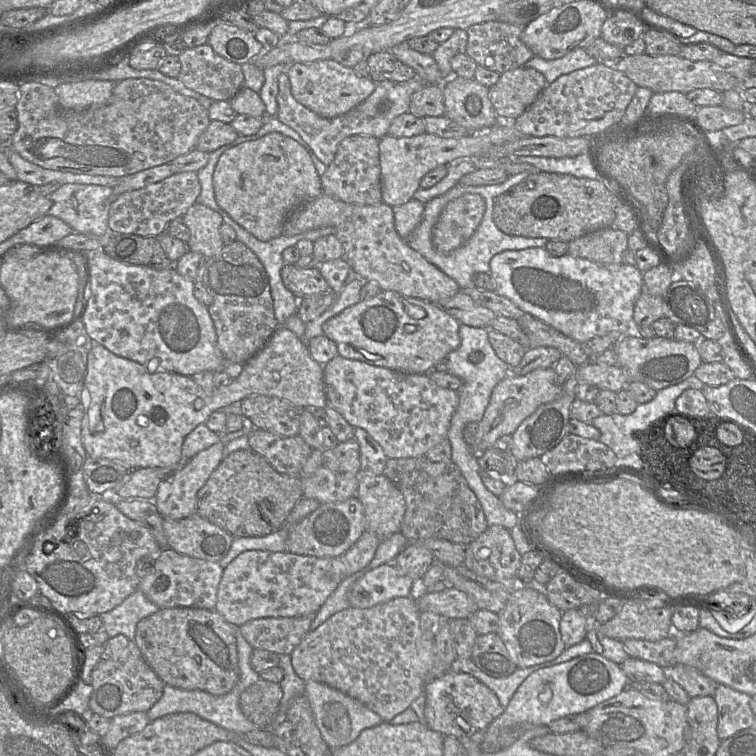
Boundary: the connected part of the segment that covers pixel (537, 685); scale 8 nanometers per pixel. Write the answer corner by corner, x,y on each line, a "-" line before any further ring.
594,652
539,669
524,680
503,714
483,731
480,748
484,752
497,752
515,742
522,728
549,725
565,716
585,713
618,695
628,683
629,680
619,664

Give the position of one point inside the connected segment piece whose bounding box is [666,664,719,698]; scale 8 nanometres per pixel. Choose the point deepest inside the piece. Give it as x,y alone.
696,684

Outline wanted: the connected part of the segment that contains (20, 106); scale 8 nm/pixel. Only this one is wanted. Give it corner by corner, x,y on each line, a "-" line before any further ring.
147,78
121,80
107,103
81,111
64,109
54,88
29,80
20,84
15,110
18,128
6,145
23,159
54,171
113,177
167,164
188,153
211,121
199,101

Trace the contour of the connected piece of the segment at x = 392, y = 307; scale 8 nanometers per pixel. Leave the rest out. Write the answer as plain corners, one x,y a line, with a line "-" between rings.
380,291
375,297
361,300
330,318
322,328
344,358
398,372
428,374
459,347
459,326
457,319
435,303
395,291

